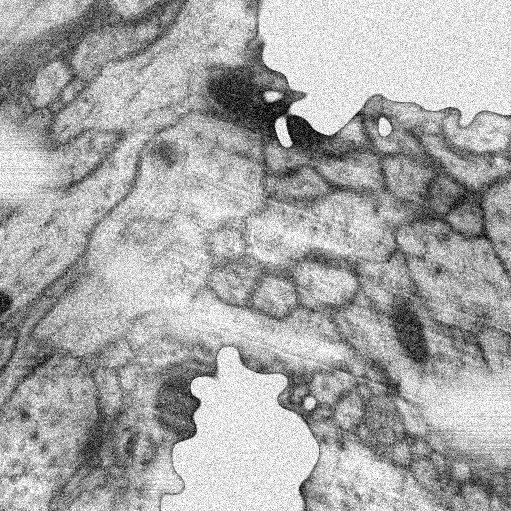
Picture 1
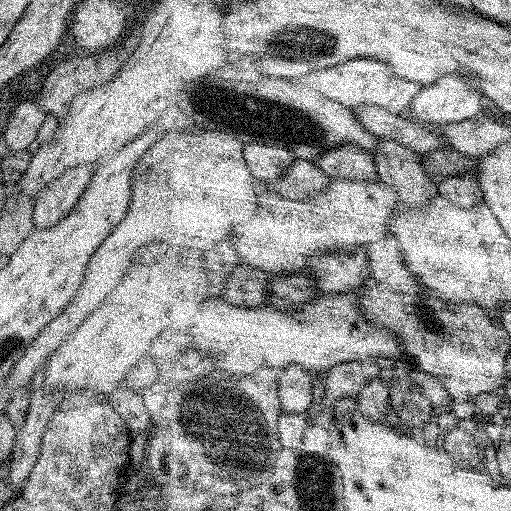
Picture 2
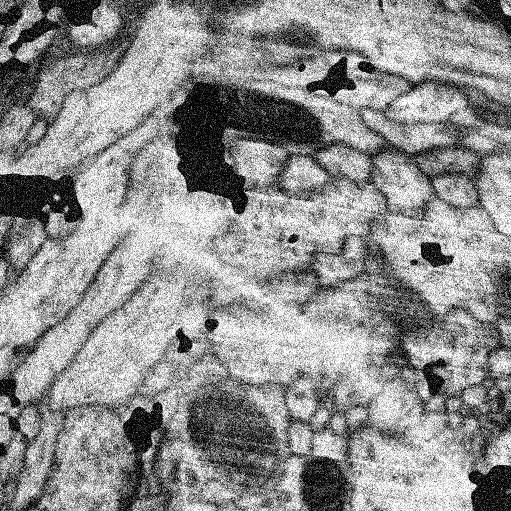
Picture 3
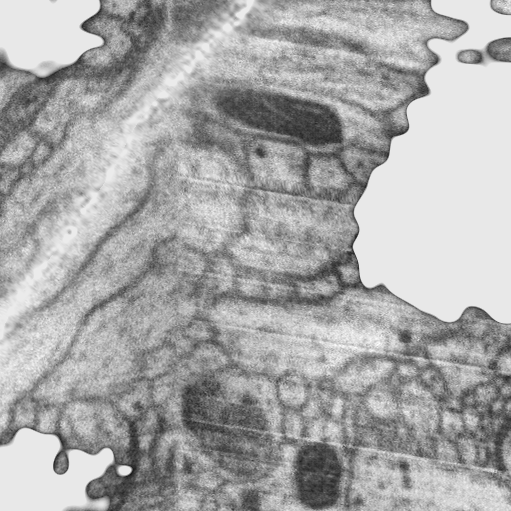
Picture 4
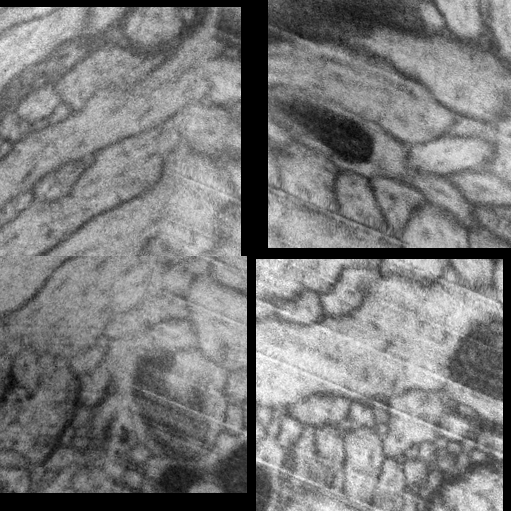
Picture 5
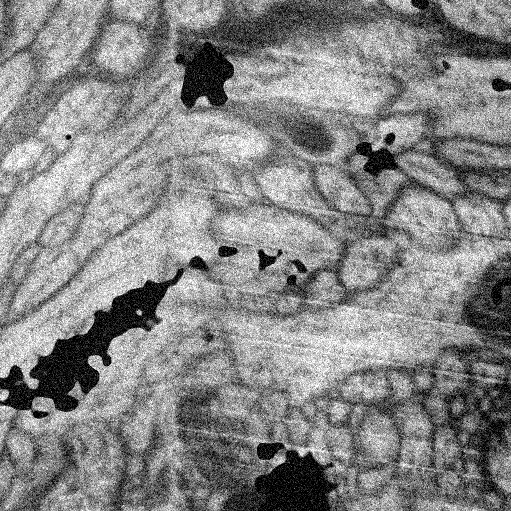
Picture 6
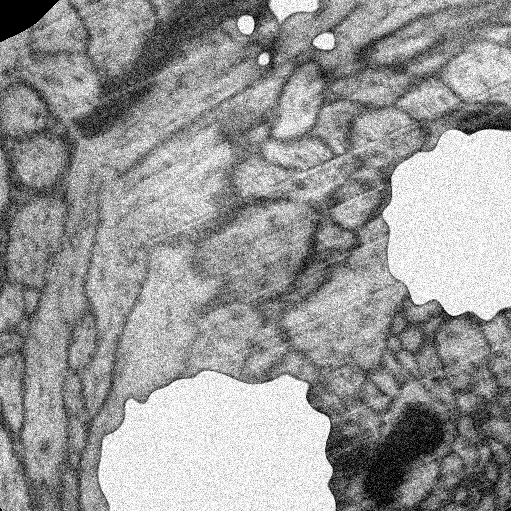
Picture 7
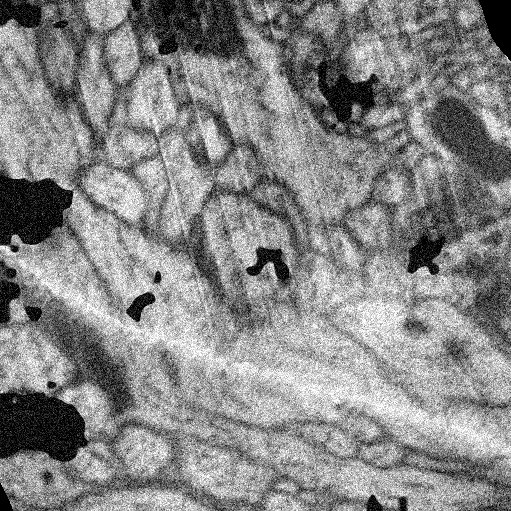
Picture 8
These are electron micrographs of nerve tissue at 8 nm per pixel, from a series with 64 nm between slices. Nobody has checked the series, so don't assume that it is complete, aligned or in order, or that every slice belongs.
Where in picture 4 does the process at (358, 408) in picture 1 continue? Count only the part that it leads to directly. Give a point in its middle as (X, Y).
(383, 404)

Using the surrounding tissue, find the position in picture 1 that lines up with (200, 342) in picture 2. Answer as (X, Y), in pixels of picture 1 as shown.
(186, 332)

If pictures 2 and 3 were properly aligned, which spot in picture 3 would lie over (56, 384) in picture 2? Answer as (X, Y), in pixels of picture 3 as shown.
(66, 390)

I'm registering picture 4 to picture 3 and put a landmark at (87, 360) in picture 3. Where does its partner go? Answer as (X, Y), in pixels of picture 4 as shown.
(82, 346)

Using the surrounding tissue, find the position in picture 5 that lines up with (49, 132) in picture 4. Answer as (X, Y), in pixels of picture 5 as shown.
(74, 88)

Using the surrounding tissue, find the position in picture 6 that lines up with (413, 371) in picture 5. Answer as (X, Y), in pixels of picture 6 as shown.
(443, 327)

